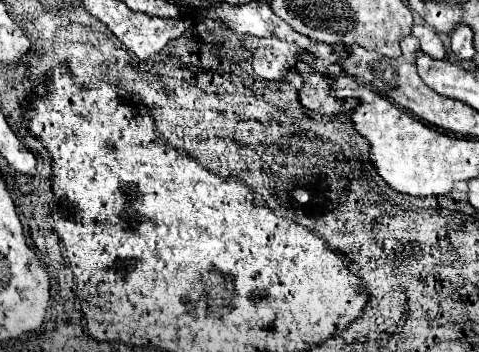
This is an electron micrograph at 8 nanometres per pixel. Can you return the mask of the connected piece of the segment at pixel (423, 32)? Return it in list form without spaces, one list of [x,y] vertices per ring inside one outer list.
[[[415,25],[413,35],[421,41],[421,51],[431,55],[433,59],[447,59],[447,49],[443,39],[427,25]]]

